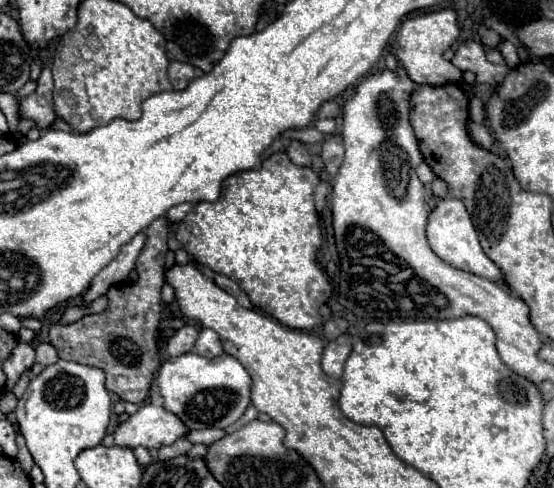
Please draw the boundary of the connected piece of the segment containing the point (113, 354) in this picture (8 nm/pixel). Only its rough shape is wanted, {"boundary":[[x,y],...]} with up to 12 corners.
{"boundary":[[156,219],[138,281],[108,307],[54,325],[60,359],[96,365],[142,405],[160,369],[154,331],[168,221]]}

